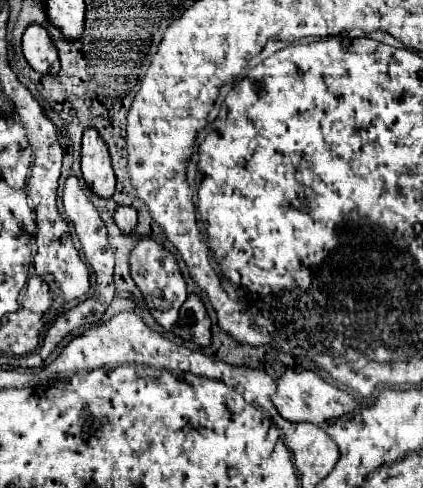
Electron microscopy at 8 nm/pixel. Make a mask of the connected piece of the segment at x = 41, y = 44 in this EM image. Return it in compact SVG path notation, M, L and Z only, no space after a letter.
M29 25L23 33L23 55L29 65L39 73L57 73L59 71L59 53L49 37L47 29L41 25Z

